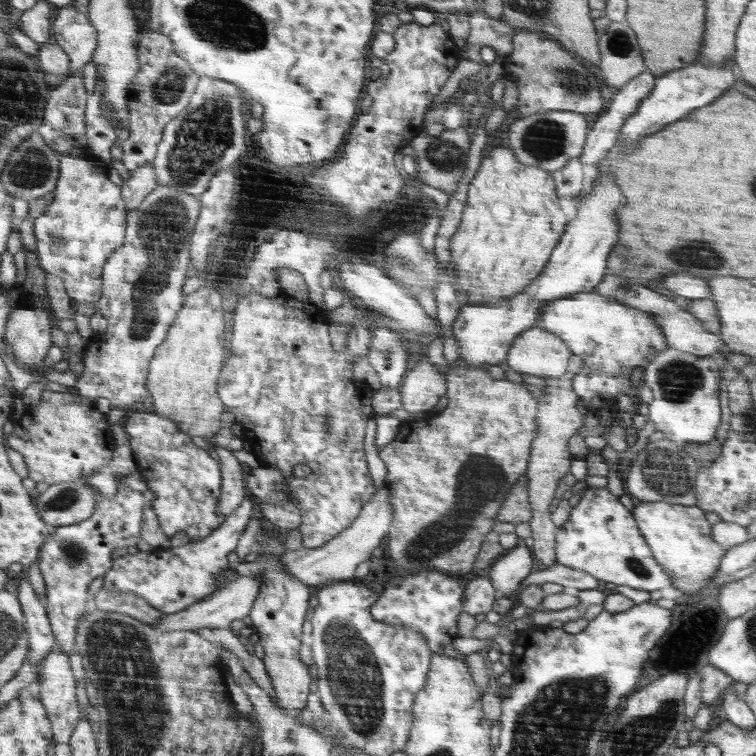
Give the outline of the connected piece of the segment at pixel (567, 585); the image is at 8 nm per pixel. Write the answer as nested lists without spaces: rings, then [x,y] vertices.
[[[557,561],[550,568],[535,568],[516,586],[516,590],[519,589],[520,592],[530,584],[542,585],[546,582],[555,582],[564,586],[563,592],[575,597],[578,596],[580,590],[590,590],[598,587],[598,579],[594,575],[578,568],[564,566],[564,564]]]

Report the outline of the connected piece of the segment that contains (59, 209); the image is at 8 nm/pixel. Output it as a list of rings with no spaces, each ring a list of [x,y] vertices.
[[[62,156],[63,172],[46,214],[35,220],[41,267],[64,280],[72,301],[96,303],[104,297],[104,267],[127,241],[129,212],[123,186],[108,177],[110,164],[97,156]]]

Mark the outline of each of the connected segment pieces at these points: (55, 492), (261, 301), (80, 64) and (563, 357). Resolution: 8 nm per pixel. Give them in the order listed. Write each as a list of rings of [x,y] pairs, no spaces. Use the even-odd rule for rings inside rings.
[[[80,481],[51,485],[46,492],[36,495],[40,516],[54,527],[75,525],[94,516],[100,504],[101,492]]]
[[[254,292],[240,298],[232,314],[232,352],[228,366],[224,366],[226,384],[220,384],[220,398],[224,398],[224,406],[235,415],[235,422],[242,426],[245,440],[250,442],[260,468],[270,466],[287,476],[291,503],[301,514],[298,529],[302,534],[302,546],[309,549],[326,545],[350,528],[363,512],[364,505],[371,500],[370,494],[376,490],[364,458],[364,430],[368,420],[377,416],[370,403],[374,390],[352,374],[354,362],[370,353],[374,318],[364,316],[357,320],[348,334],[346,350],[334,352],[325,313],[323,307],[310,302],[304,305],[296,303],[282,293],[268,297]],[[298,464],[310,467],[312,472],[307,477],[296,477],[292,471]]]
[[[66,7],[61,9],[53,27],[54,41],[64,47],[64,50],[70,56],[70,76],[74,76],[77,70],[84,70],[88,62],[95,58],[99,48],[99,27],[92,22],[89,13],[76,7]]]
[[[533,327],[515,338],[504,366],[518,373],[558,379],[568,372],[573,353],[556,334]]]

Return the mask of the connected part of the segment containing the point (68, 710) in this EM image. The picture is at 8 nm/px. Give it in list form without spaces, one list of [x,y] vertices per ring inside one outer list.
[[[56,642],[54,652],[40,666],[39,680],[39,696],[43,699],[44,704],[48,706],[52,722],[55,722],[57,743],[72,743],[73,736],[80,726],[83,710],[80,709],[78,683],[75,670],[71,664],[71,657],[64,652],[60,642]]]

